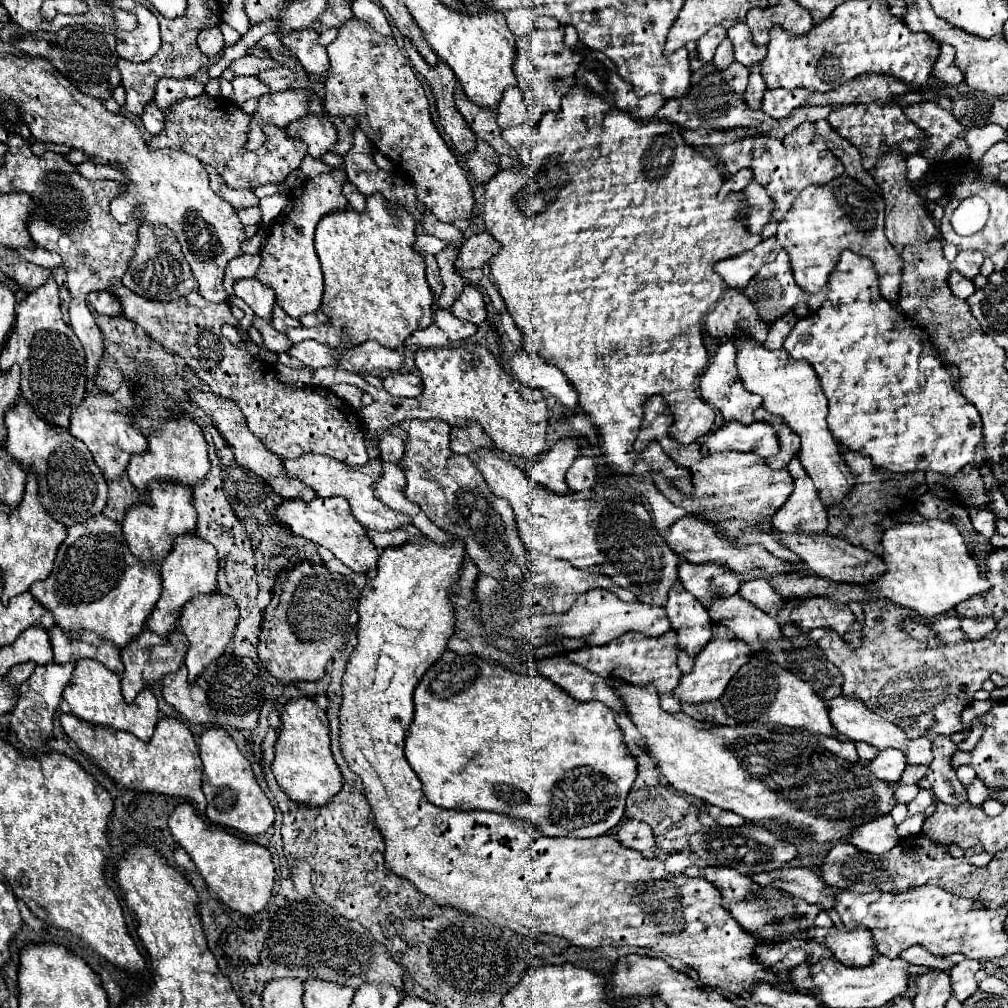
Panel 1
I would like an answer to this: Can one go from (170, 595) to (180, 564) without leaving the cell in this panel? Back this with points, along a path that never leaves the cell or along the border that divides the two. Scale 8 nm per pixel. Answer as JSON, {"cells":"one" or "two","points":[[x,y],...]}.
{"cells":"one","points":[[173,579]]}

